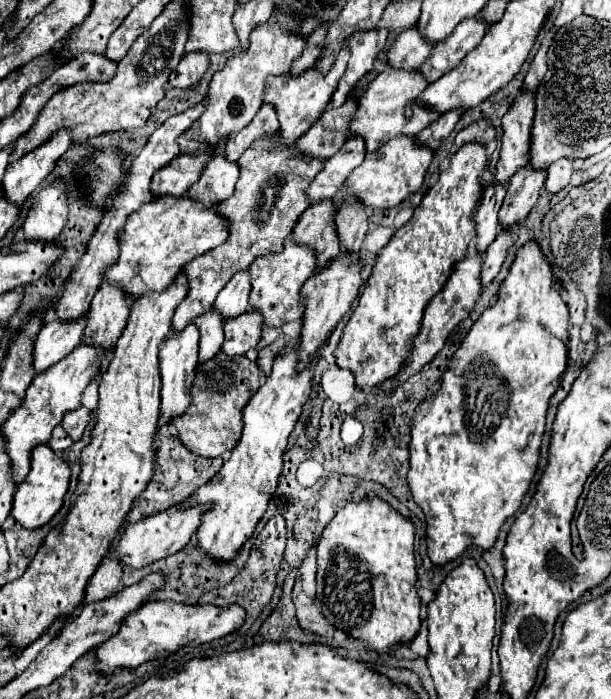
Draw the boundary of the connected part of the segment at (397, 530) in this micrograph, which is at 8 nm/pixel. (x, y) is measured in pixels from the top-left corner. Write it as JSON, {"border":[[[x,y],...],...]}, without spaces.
{"border":[[[372,496],[350,500],[326,524],[316,546],[318,558],[318,602],[332,624],[348,636],[366,642],[376,652],[388,652],[392,646],[410,642],[420,628],[420,598],[416,592],[416,560],[414,560],[414,524],[402,516],[386,500]]]}

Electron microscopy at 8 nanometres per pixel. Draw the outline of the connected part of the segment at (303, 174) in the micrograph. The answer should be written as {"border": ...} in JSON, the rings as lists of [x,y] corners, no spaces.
{"border":[[[280,130],[262,136],[238,158],[240,178],[236,182],[234,194],[218,206],[218,210],[230,220],[230,238],[226,244],[194,258],[184,268],[190,290],[186,300],[182,300],[174,312],[172,330],[182,330],[192,318],[208,312],[232,274],[248,268],[256,256],[264,256],[266,252],[282,252],[284,240],[292,236],[300,214],[310,206],[306,190],[326,162],[302,154],[300,150],[293,150],[295,143],[282,144],[280,138]]]}

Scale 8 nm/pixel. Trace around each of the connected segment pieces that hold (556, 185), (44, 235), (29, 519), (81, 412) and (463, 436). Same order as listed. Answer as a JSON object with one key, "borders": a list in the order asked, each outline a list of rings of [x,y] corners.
{"borders":[[[[560,158],[554,164],[550,164],[548,166],[548,178],[546,178],[544,188],[554,194],[560,188],[568,186],[570,176],[572,176],[572,164],[574,164],[574,160],[570,160],[570,158]]],[[[46,186],[36,194],[30,212],[24,220],[22,226],[24,238],[32,242],[50,244],[60,236],[66,218],[68,218],[68,206],[64,190],[56,186]]],[[[40,444],[32,450],[30,456],[30,472],[28,476],[16,486],[14,502],[12,502],[12,512],[10,516],[24,528],[38,528],[50,522],[50,518],[60,510],[64,494],[68,490],[68,480],[70,480],[70,468],[66,462],[62,462],[46,444]]],[[[78,408],[78,410],[72,410],[72,412],[66,412],[64,414],[64,420],[62,420],[62,428],[66,430],[66,434],[76,442],[80,440],[84,428],[88,426],[90,422],[90,410],[88,408]]],[[[530,240],[526,242],[514,262],[512,262],[512,268],[506,276],[506,280],[502,282],[502,288],[498,290],[498,300],[494,306],[490,306],[486,312],[482,312],[482,316],[474,322],[474,326],[470,328],[470,332],[466,334],[464,342],[460,344],[460,348],[454,352],[454,356],[450,358],[450,364],[448,368],[444,370],[442,374],[442,384],[440,384],[440,390],[430,396],[428,400],[424,400],[416,412],[414,412],[414,418],[412,418],[412,442],[410,442],[410,472],[408,472],[408,486],[412,490],[412,496],[414,500],[420,504],[420,508],[424,510],[424,516],[426,516],[426,540],[428,540],[428,556],[434,564],[446,564],[448,560],[454,560],[458,558],[464,548],[468,544],[472,546],[480,546],[484,550],[492,548],[496,538],[498,538],[498,532],[502,528],[502,524],[506,522],[508,516],[512,516],[520,504],[522,504],[522,498],[524,494],[528,492],[530,488],[530,482],[536,474],[536,468],[538,468],[538,460],[540,460],[540,444],[542,444],[542,434],[544,434],[544,428],[546,428],[546,410],[548,410],[548,402],[552,398],[552,394],[558,390],[558,384],[560,384],[560,378],[562,374],[566,372],[566,366],[568,366],[568,304],[562,300],[560,296],[562,292],[562,284],[560,280],[554,276],[552,272],[552,266],[548,262],[548,258],[544,256],[542,248],[538,242]]]]}

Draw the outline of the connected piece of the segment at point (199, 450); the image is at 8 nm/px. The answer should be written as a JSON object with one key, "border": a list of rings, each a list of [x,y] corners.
{"border":[[[220,352],[214,358],[200,362],[190,390],[192,402],[188,410],[174,420],[182,444],[192,454],[204,458],[216,458],[234,448],[242,434],[242,410],[258,390],[260,376],[262,372],[256,362],[250,362],[246,356],[226,356]]]}

